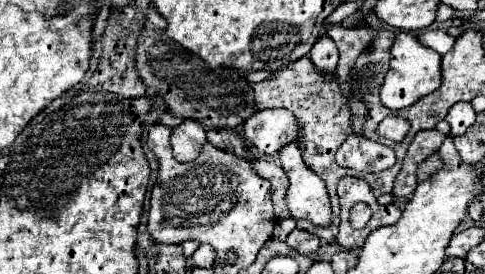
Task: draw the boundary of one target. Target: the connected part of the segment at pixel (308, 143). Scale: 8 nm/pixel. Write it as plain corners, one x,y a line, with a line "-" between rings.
301,58
293,64
289,64
283,70
277,70
277,78
273,80
265,80
255,84
255,108
257,110
265,110
265,108
287,108
291,110
301,124
299,130
299,144
303,150
303,158
305,162
311,166
311,170
315,174
319,174
327,186
327,194
331,198
331,226
329,228
319,228
313,224
297,224
301,230
313,230
313,234
319,234
319,238
323,240
335,240
337,228
339,228
339,208
335,202
335,186
339,182
341,176
349,176
355,170
347,170
347,168
337,168
335,164
335,152
339,148
339,140
347,138
347,134
351,132
351,122
347,116
347,104
345,98
339,90
339,82
337,78
323,78
321,74
315,72
315,68
311,66
309,58

